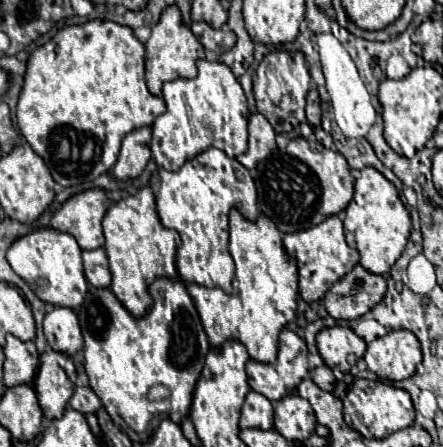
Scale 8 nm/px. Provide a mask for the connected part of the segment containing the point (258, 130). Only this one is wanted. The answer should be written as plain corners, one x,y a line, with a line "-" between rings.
255,113
249,117
249,149
247,153
239,155
237,161
243,163
247,169
257,167
269,153
275,149
275,131
271,123
261,115

